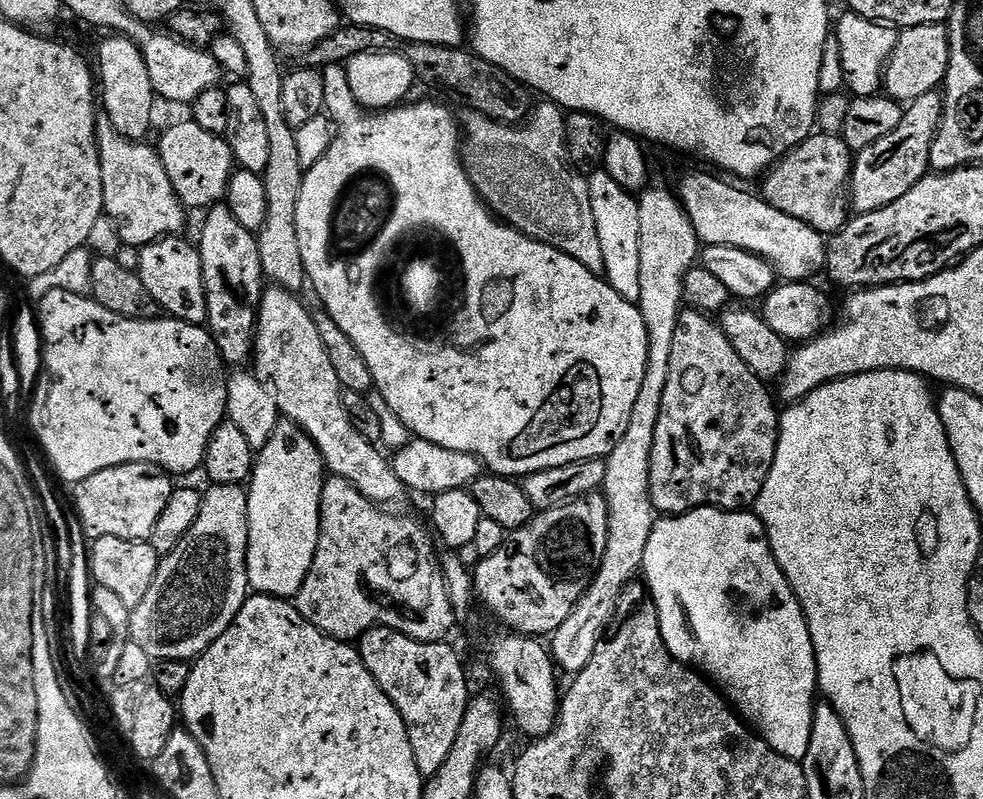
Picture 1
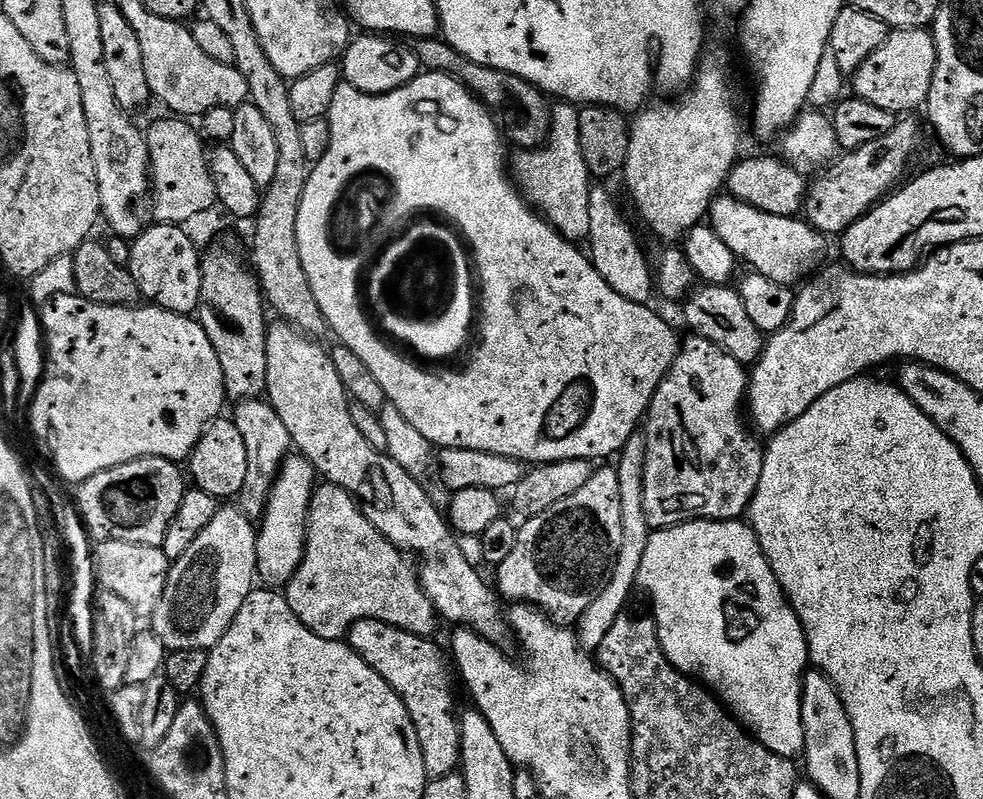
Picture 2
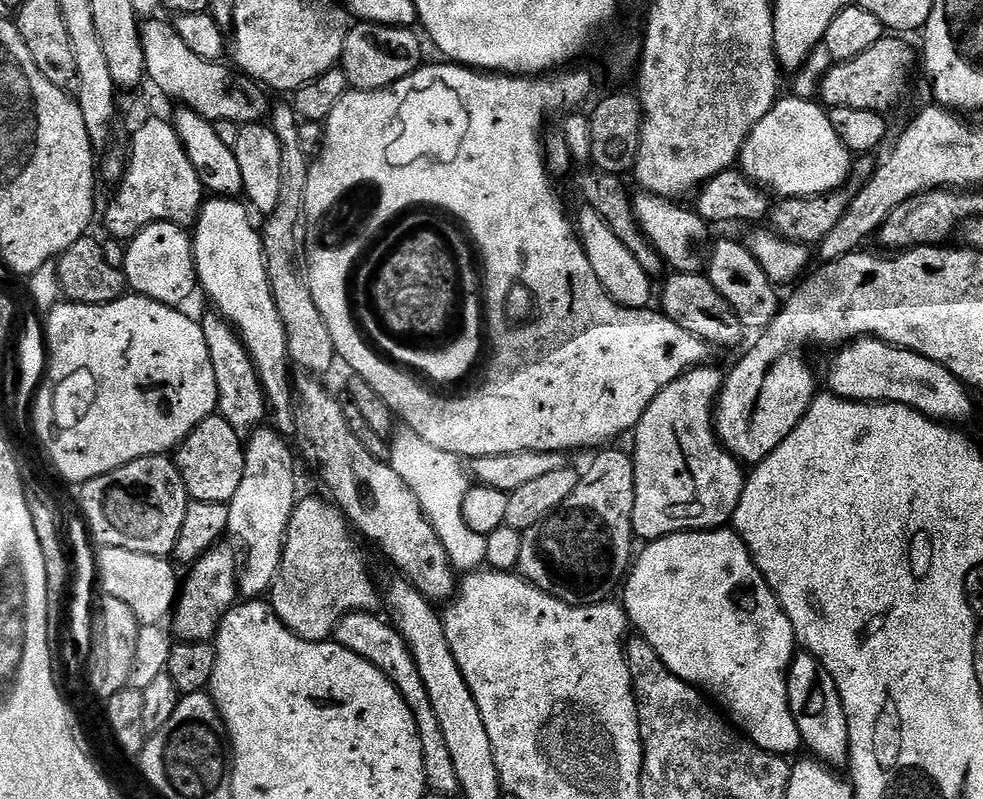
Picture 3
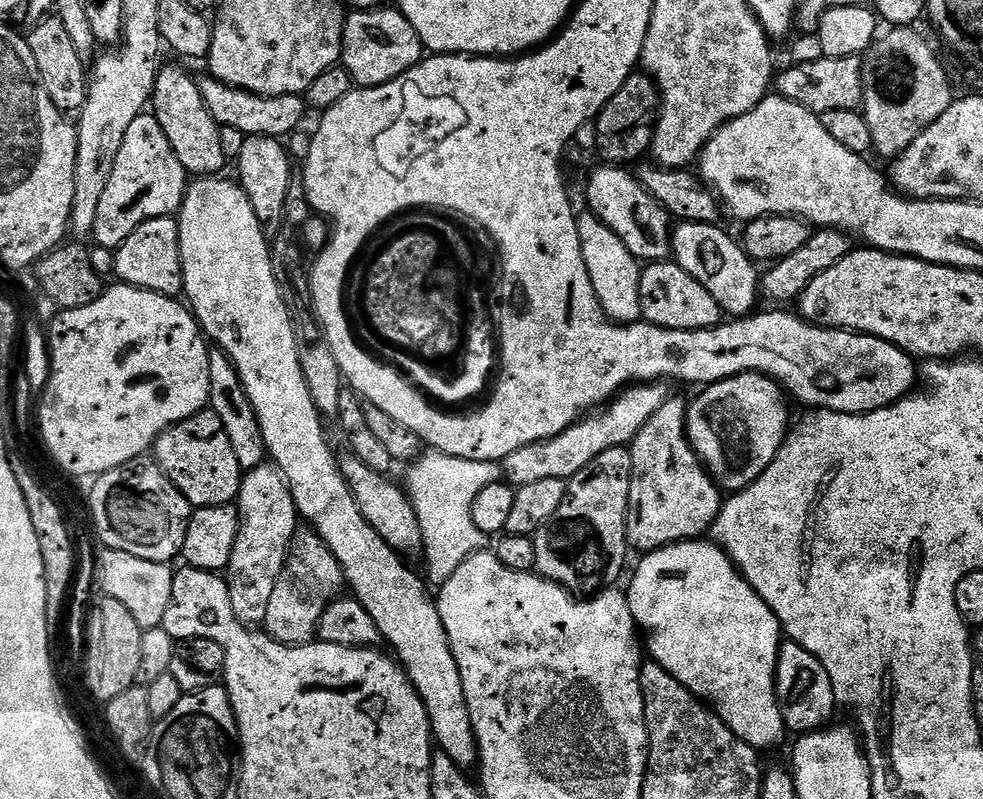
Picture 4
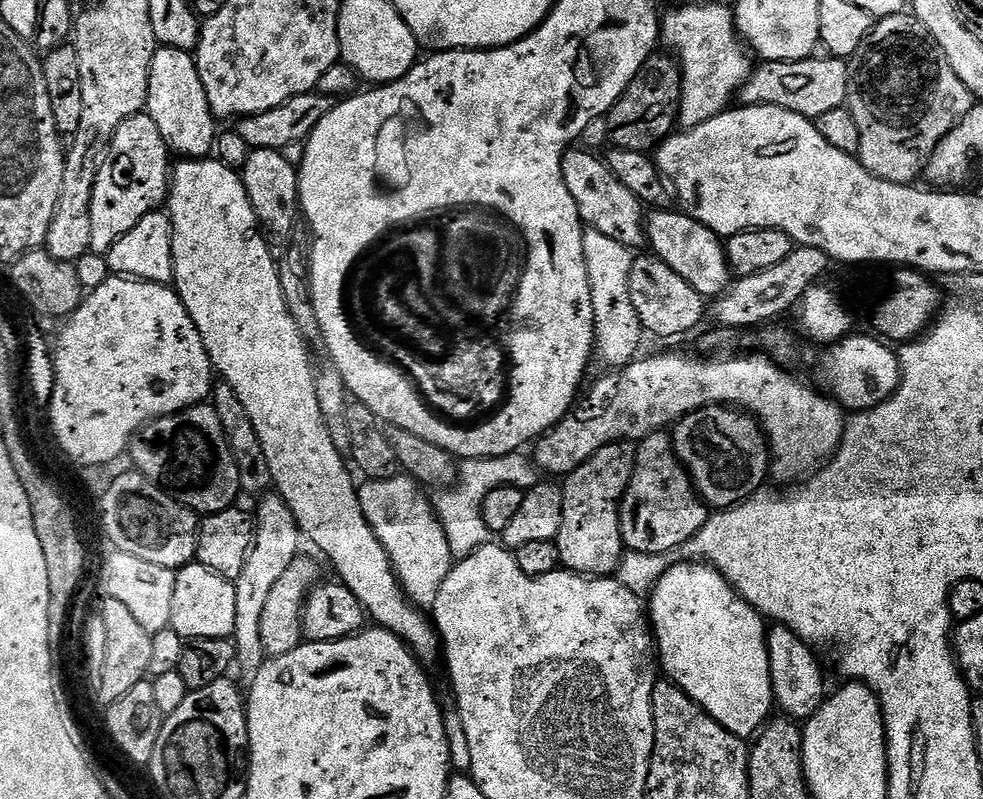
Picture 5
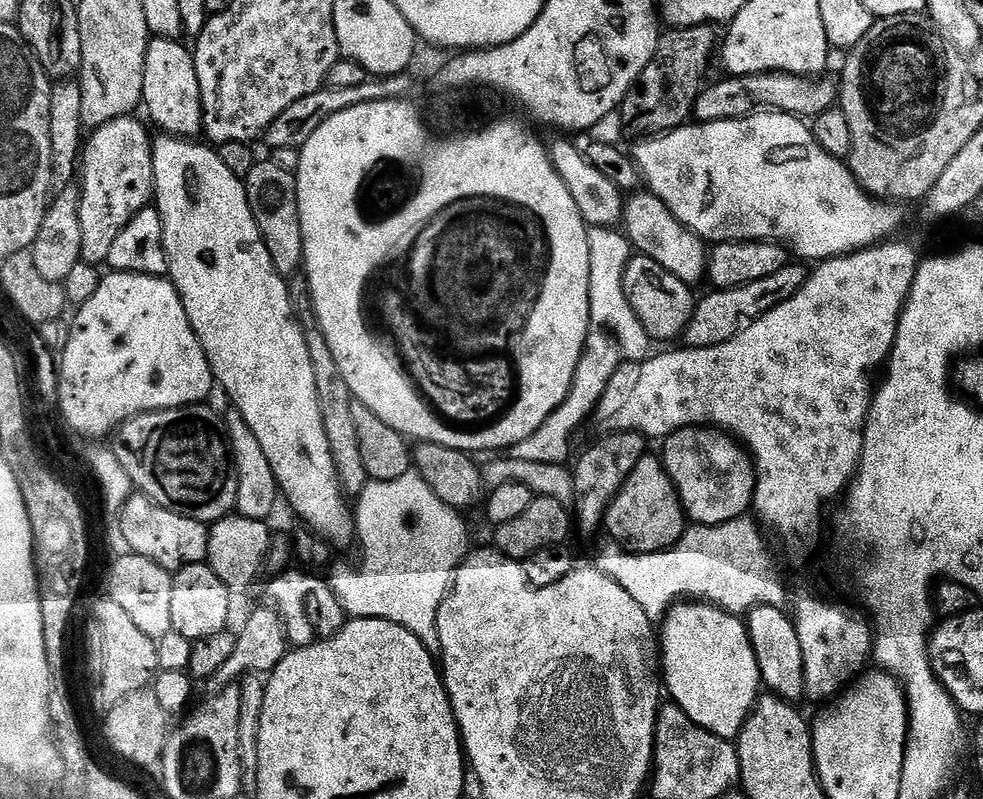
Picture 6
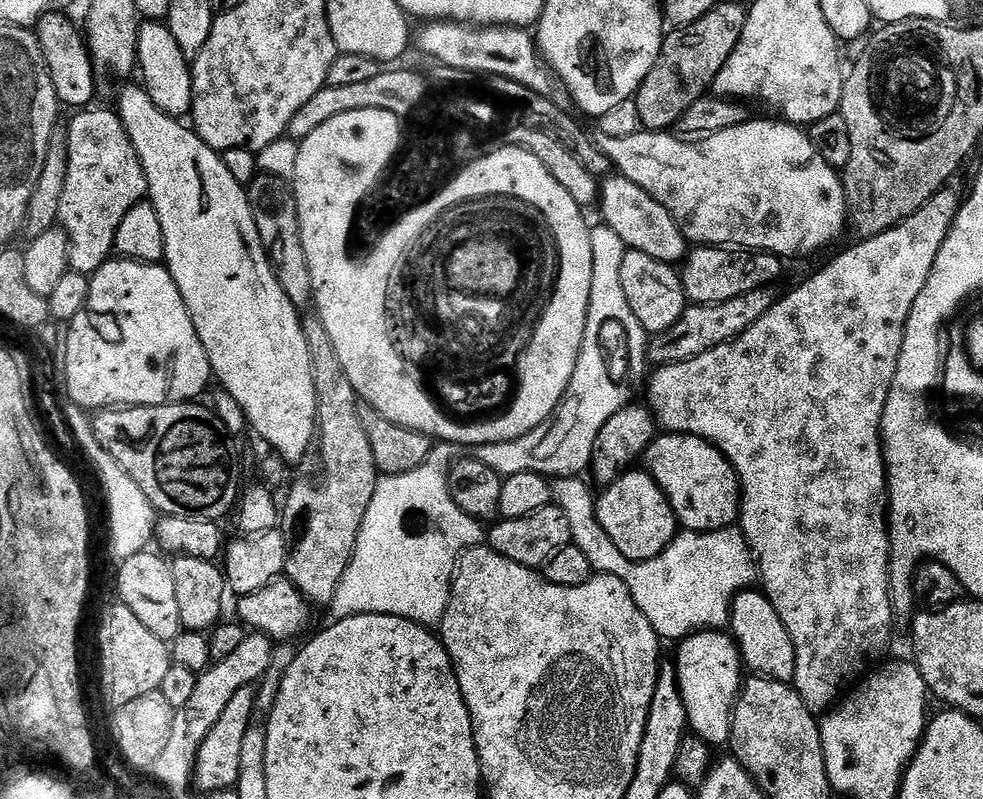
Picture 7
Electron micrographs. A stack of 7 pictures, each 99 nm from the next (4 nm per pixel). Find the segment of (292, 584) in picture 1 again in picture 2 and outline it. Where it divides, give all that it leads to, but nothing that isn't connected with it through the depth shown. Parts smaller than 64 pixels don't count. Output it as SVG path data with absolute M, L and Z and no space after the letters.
M289 454L276 475L256 533L256 574L265 585L287 586L299 570L304 557L304 539L308 533L308 507L317 487L318 473L314 465L304 456Z

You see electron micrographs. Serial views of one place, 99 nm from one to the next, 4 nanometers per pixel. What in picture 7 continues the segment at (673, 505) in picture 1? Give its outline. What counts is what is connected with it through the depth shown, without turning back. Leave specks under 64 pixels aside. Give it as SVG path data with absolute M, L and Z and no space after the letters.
M629 470L599 493L596 520L606 530L610 542L628 560L649 560L662 554L678 534L676 515L666 494L647 470Z

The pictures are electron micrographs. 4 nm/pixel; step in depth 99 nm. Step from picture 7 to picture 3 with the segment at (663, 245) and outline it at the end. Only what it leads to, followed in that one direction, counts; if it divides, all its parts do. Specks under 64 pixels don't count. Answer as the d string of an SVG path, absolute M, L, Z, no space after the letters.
M720 240L713 246L706 275L722 299L736 311L745 329L767 329L782 307L781 297L776 297L777 289L768 280L752 253L747 247L741 247L732 240Z

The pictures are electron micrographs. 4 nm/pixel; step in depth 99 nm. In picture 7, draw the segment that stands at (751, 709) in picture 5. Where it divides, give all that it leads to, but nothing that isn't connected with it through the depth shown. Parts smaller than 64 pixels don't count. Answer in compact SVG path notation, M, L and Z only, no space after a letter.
M696 630L679 641L674 657L689 729L709 746L727 745L732 738L732 710L742 687L740 649L731 635L720 630Z

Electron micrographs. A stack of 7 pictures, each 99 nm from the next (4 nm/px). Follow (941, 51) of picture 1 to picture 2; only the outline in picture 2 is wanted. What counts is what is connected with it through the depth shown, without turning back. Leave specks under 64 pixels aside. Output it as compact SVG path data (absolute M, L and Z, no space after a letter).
M897 28L895 30L889 31L886 42L882 42L882 46L878 46L878 50L874 50L874 54L870 54L870 58L866 58L866 62L862 62L862 66L856 71L856 73L851 77L850 88L852 88L859 99L870 102L874 106L880 106L882 110L893 114L912 114L915 108L923 109L928 102L928 95L930 94L930 82L934 78L934 70L936 69L936 43L932 37L931 31L928 28Z

